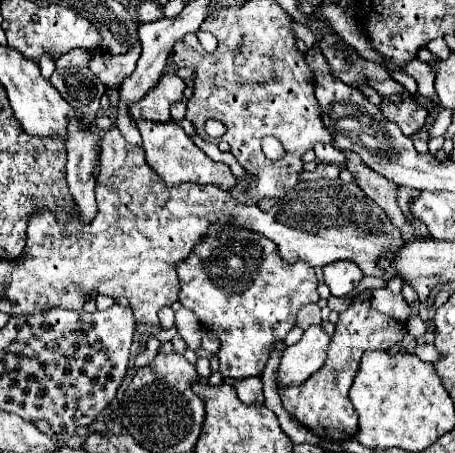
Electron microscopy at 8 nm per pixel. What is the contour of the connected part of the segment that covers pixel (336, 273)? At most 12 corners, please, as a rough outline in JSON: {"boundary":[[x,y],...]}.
{"boundary":[[354,262],[324,266],[332,296],[348,296],[362,280]]}

